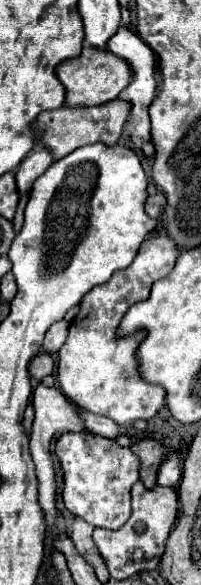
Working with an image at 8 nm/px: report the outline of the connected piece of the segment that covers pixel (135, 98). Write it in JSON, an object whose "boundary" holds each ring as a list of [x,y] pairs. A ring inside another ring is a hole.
{"boundary":[[[120,26],[120,28],[116,30],[116,34],[108,40],[106,48],[108,48],[110,52],[114,52],[116,56],[122,56],[124,60],[128,60],[130,66],[132,66],[132,82],[130,82],[130,86],[120,94],[120,98],[132,102],[132,110],[130,110],[130,116],[128,116],[128,124],[134,124],[134,130],[132,130],[130,138],[132,138],[132,142],[134,142],[136,146],[142,146],[146,140],[150,140],[148,106],[150,106],[152,98],[156,96],[156,86],[158,86],[158,84],[156,84],[156,78],[154,78],[154,64],[156,64],[154,54],[152,54],[152,50],[150,50],[134,32],[130,32],[130,30],[124,28],[124,26]]]}

